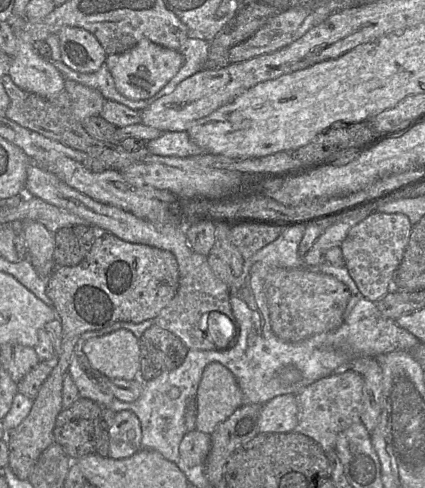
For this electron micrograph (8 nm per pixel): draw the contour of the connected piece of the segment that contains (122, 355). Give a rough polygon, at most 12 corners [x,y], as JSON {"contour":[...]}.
{"contour":[[120,329],[79,349],[109,379],[139,378],[139,340]]}

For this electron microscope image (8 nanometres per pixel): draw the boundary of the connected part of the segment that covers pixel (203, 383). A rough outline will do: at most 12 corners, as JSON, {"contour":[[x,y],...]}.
{"contour":[[208,364],[196,393],[196,429],[211,435],[242,405],[231,371]]}

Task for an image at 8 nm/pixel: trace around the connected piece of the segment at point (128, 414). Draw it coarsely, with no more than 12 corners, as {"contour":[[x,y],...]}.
{"contour":[[132,411],[117,412],[108,435],[109,457],[142,449],[141,425]]}

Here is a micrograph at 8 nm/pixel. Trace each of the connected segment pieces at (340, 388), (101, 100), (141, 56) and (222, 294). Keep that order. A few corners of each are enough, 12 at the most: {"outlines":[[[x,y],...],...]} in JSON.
{"outlines":[[[344,368],[295,394],[294,432],[335,452],[361,420],[362,375]],[[65,80],[73,114],[81,124],[100,115],[101,92]],[[147,38],[105,60],[117,91],[152,97],[176,75],[178,50]],[[193,252],[155,325],[189,350],[216,350],[207,321],[234,318],[230,288]]]}

